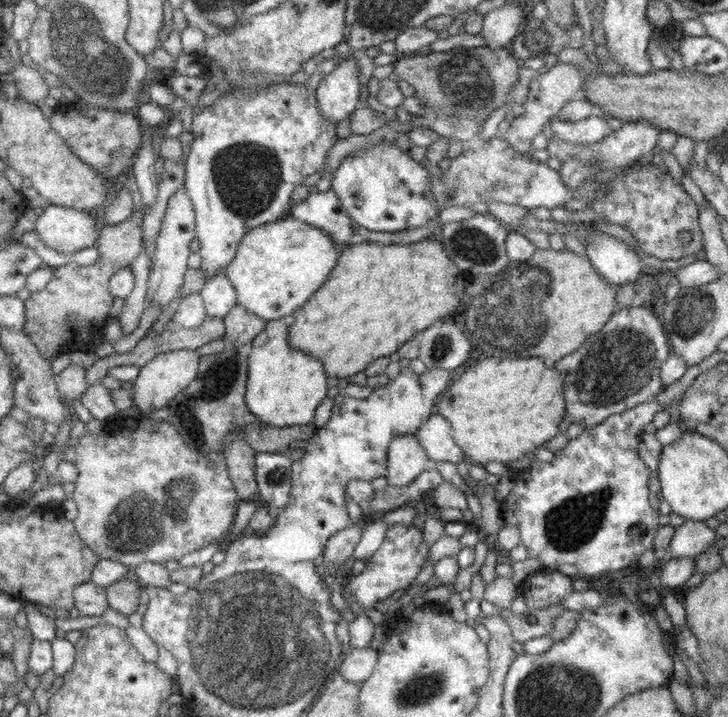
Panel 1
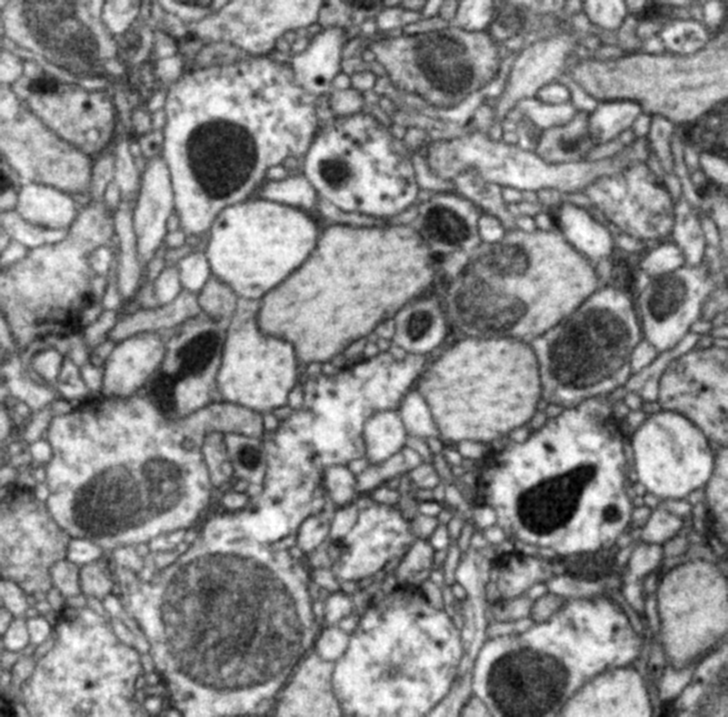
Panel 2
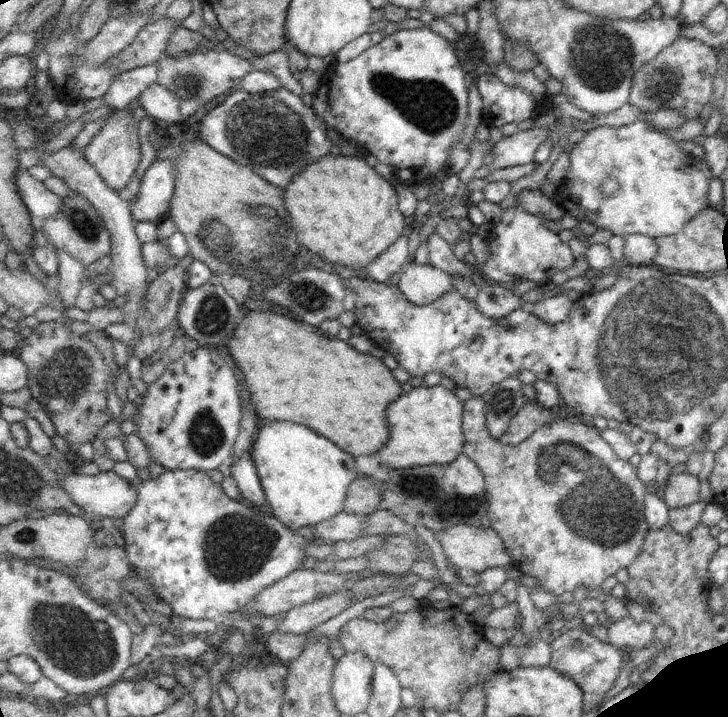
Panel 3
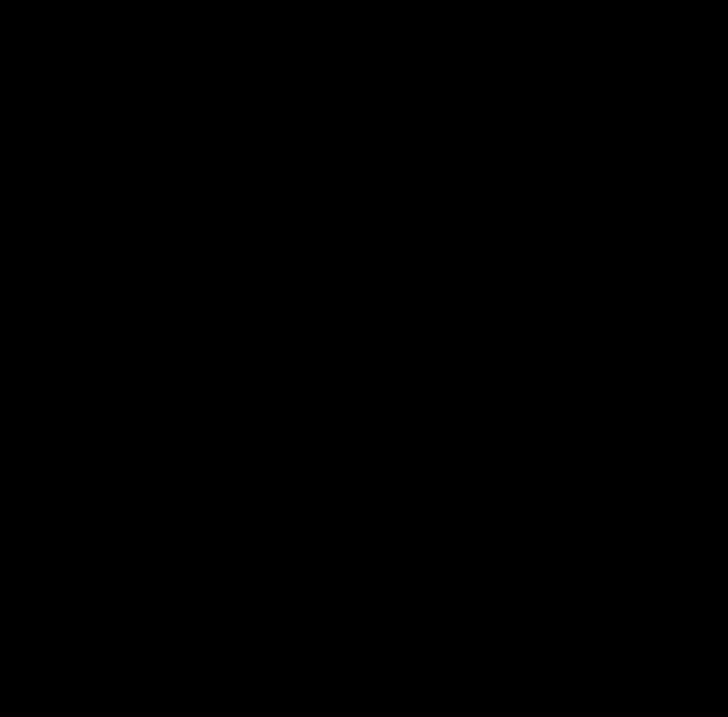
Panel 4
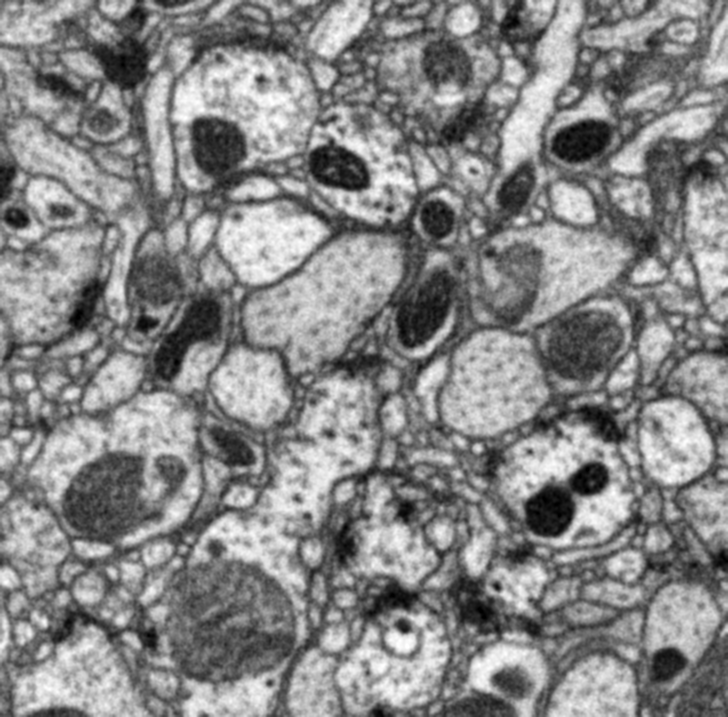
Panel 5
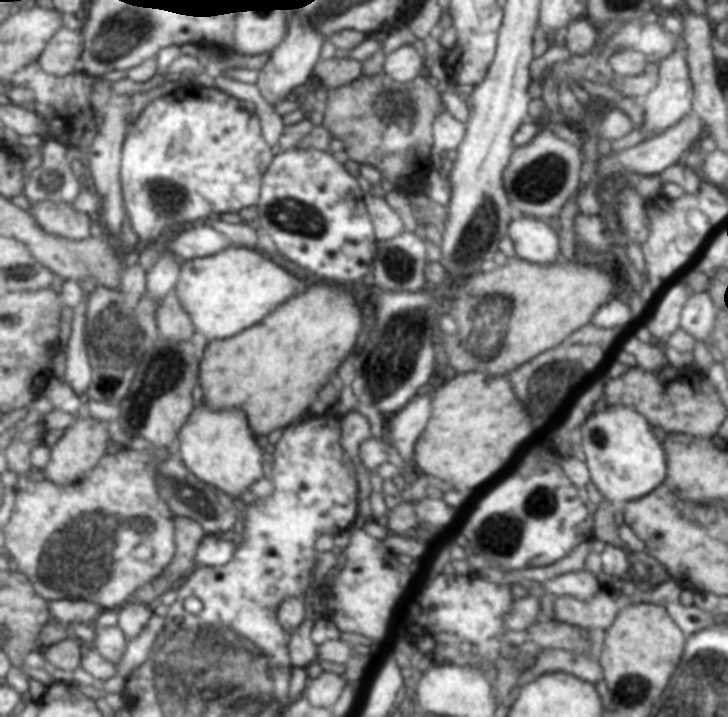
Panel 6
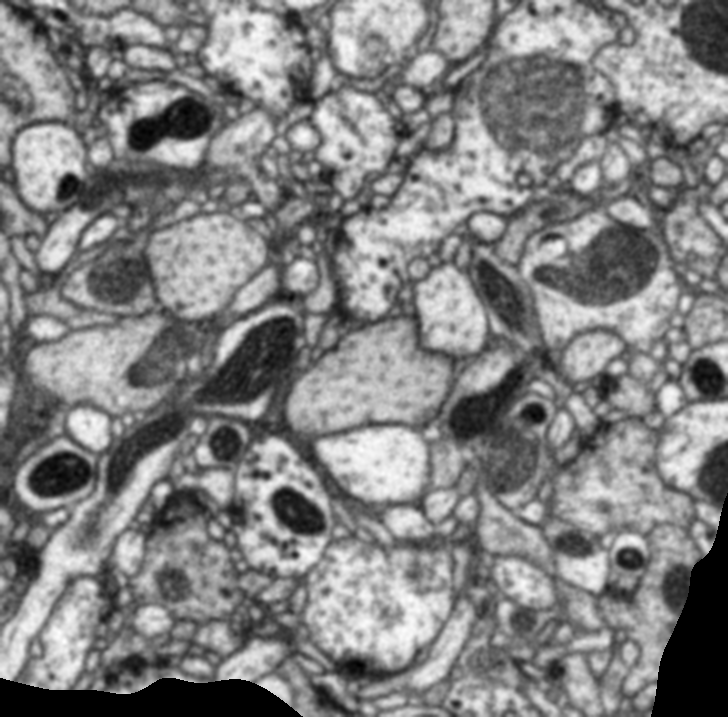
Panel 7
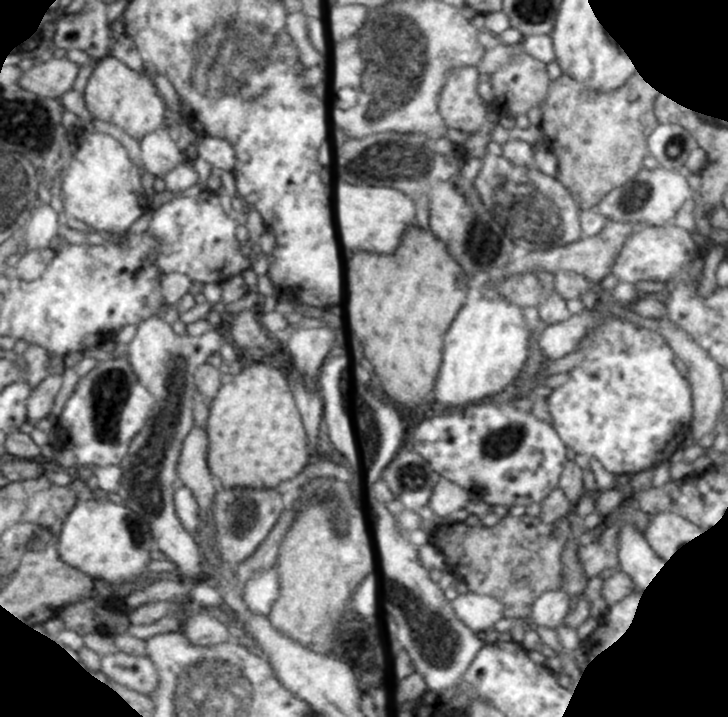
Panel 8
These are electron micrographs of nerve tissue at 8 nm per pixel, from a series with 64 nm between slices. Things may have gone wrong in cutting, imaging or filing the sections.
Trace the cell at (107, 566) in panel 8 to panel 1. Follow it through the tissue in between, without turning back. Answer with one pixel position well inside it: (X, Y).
(696, 479)

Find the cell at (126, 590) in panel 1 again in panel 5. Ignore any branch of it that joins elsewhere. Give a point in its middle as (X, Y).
(88, 590)

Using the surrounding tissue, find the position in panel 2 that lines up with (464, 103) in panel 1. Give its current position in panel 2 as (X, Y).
(441, 85)

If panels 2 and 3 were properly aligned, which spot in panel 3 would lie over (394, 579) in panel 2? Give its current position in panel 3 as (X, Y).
(556, 216)

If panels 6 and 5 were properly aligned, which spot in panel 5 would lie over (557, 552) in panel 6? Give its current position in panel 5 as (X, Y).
(605, 532)

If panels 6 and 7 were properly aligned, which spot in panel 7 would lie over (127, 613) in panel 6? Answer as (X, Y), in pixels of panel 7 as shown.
(588, 193)

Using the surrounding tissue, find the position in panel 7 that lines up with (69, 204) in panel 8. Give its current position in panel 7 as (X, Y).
(342, 10)

